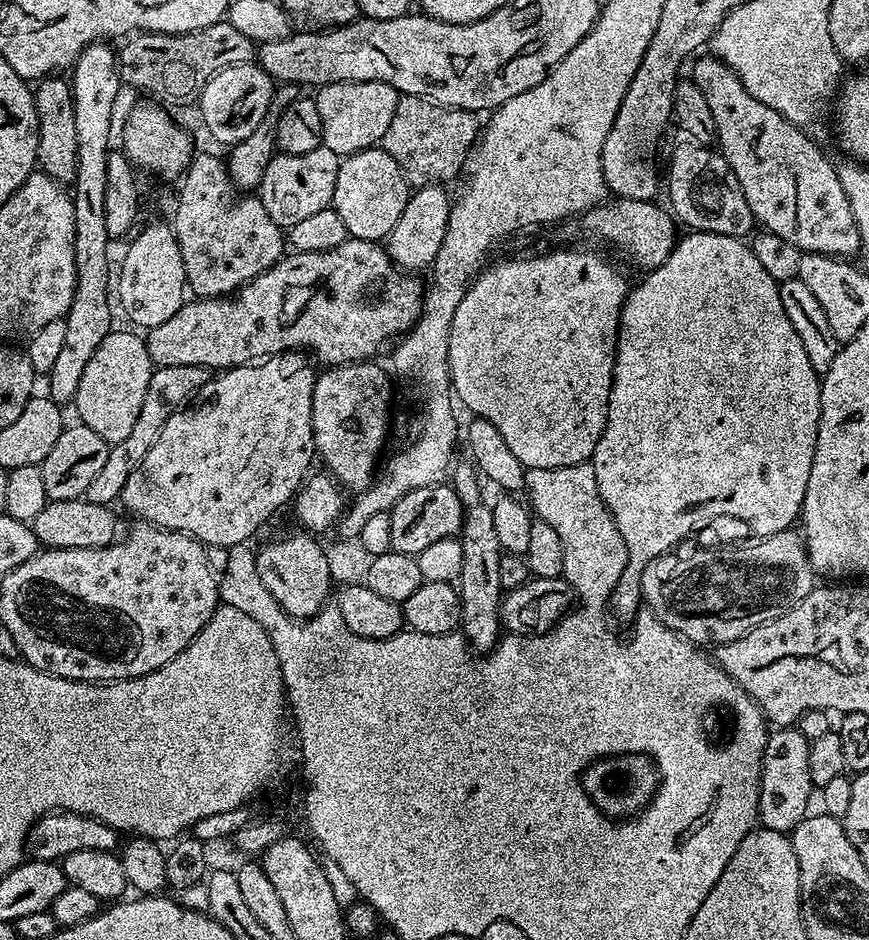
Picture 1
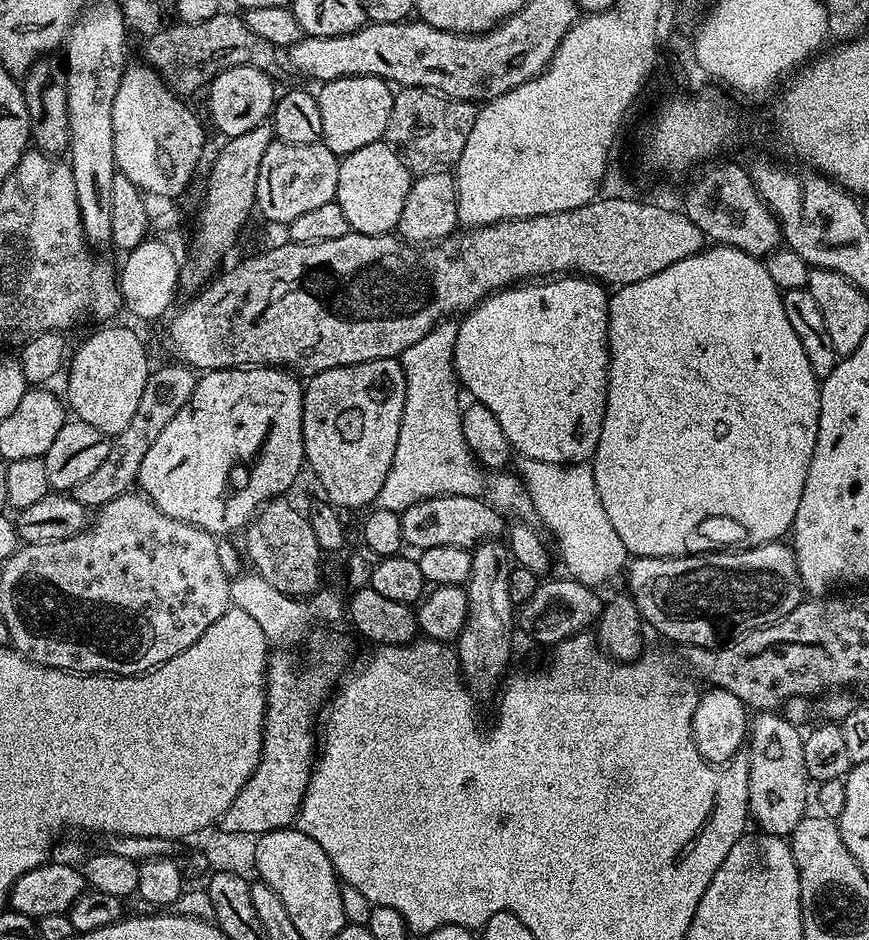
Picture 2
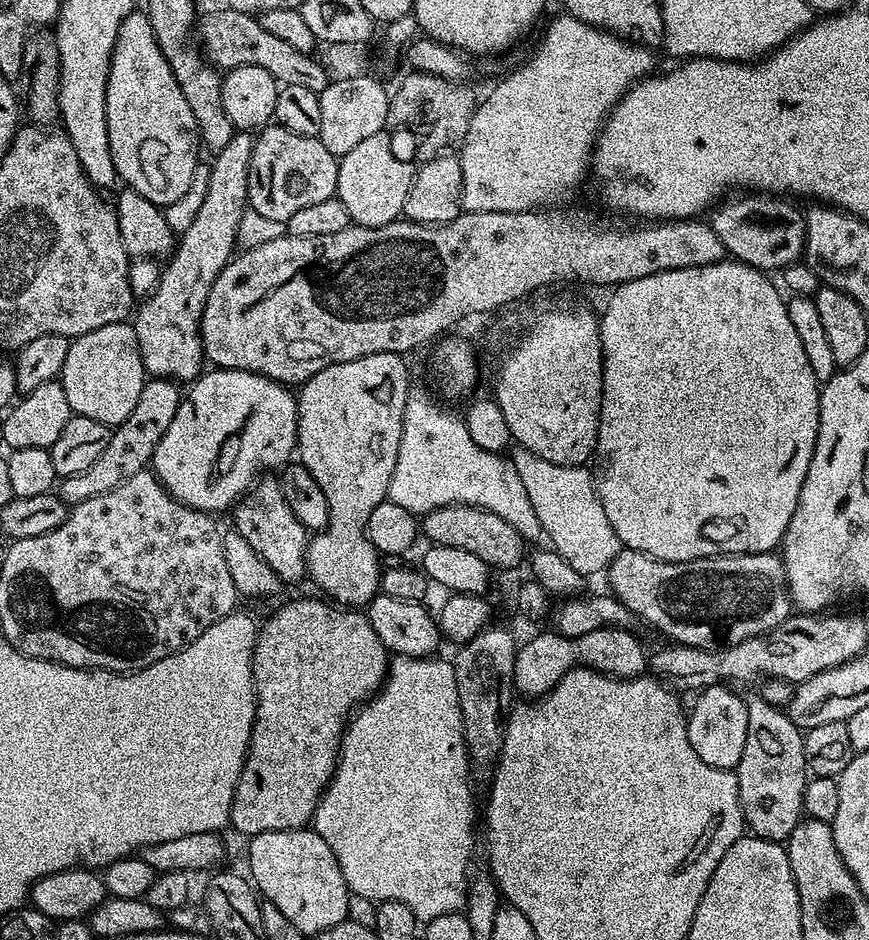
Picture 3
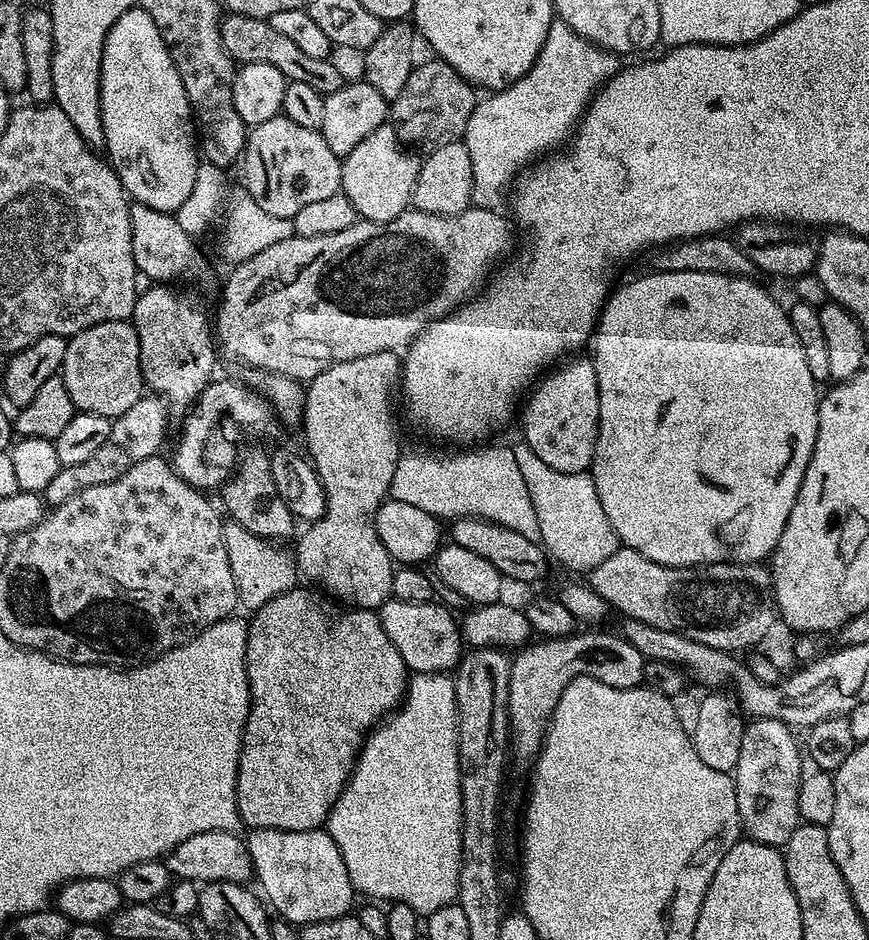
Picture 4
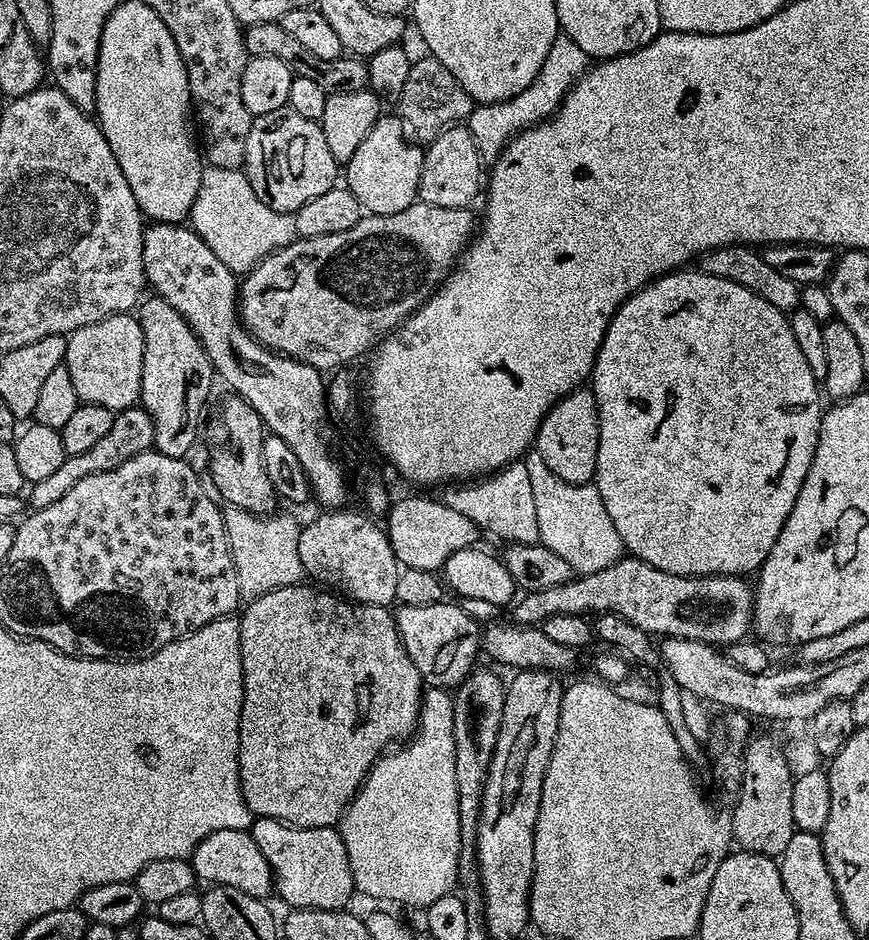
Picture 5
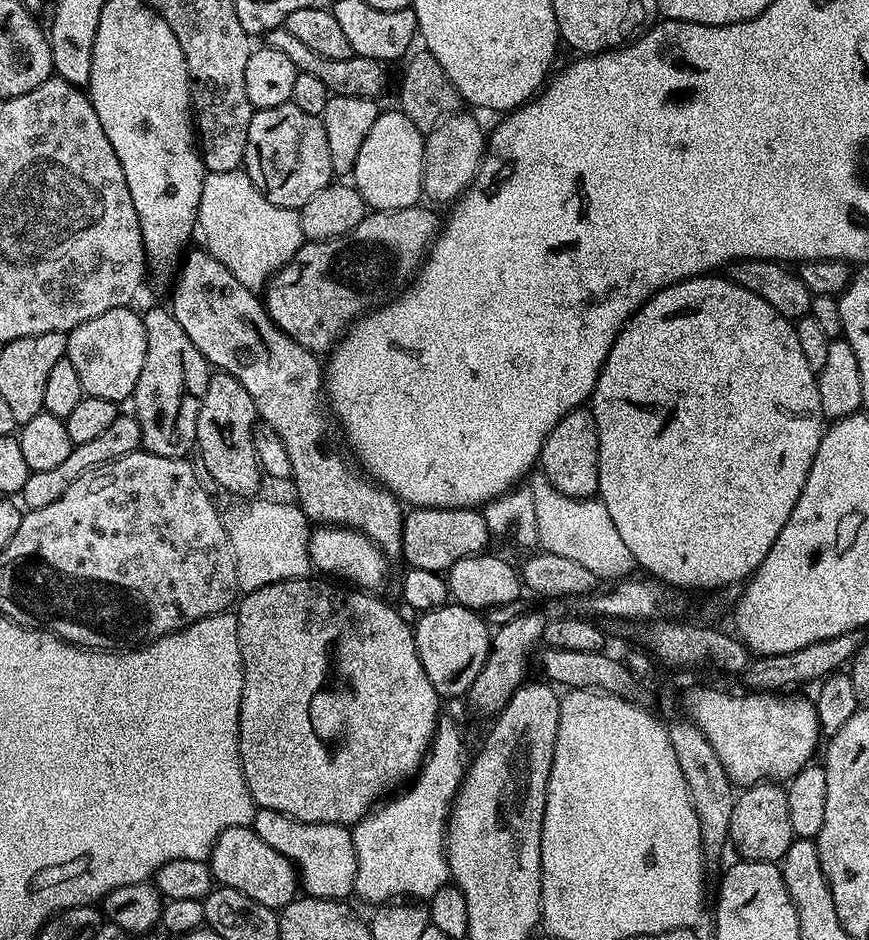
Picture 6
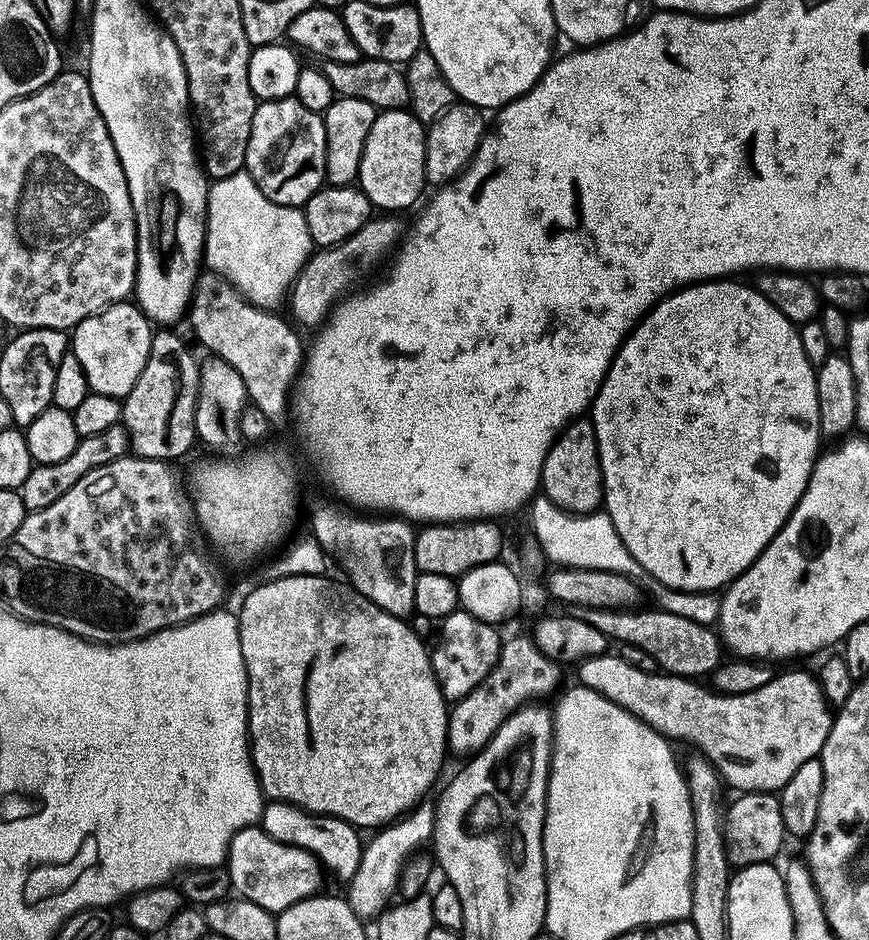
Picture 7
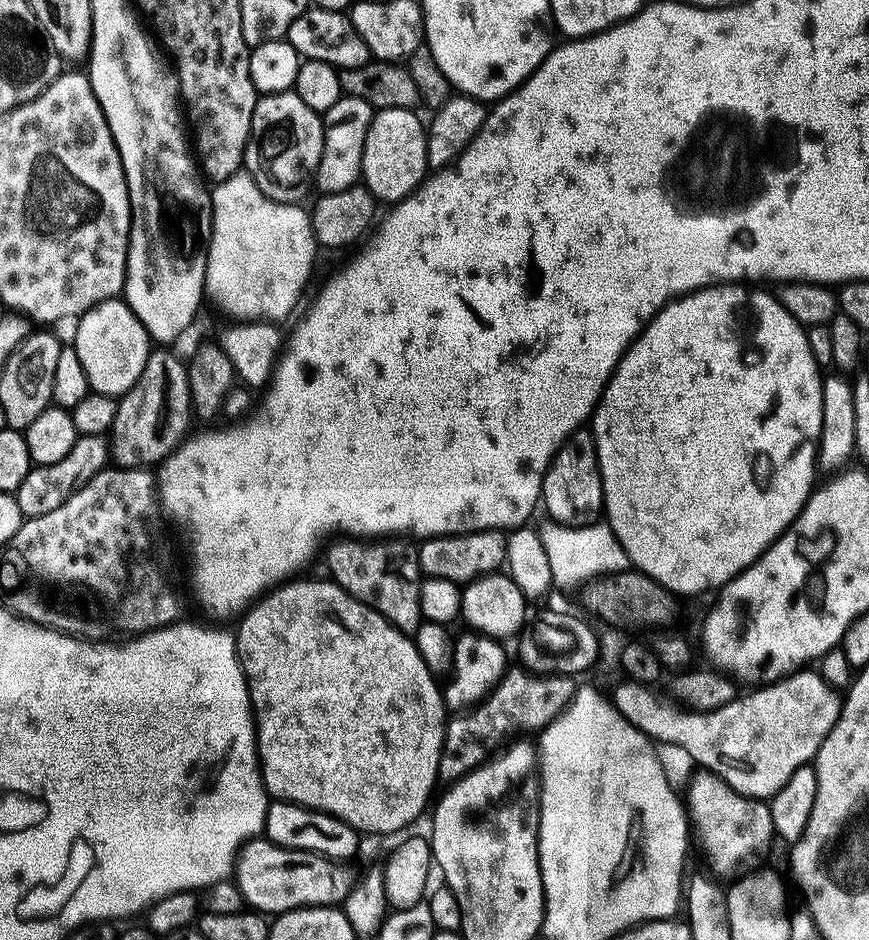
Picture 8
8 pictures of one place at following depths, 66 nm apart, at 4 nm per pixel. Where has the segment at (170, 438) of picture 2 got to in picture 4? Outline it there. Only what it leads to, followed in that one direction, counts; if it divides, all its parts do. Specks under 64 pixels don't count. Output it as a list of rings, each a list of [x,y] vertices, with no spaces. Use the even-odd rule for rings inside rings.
[[[213,379],[183,417],[185,420],[180,428],[180,441],[170,455],[170,463],[172,469],[190,486],[201,490],[223,489],[238,463],[236,443],[240,435],[243,432],[248,436],[264,432],[268,423],[273,423],[274,413],[268,401],[247,383],[244,384],[236,380]]]

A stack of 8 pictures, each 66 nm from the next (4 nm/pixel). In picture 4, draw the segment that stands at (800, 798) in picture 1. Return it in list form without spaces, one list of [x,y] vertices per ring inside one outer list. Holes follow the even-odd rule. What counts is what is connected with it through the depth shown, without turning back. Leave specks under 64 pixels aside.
[[[770,718],[749,719],[744,725],[742,734],[741,754],[734,771],[736,781],[736,797],[738,798],[738,814],[743,831],[747,839],[757,840],[759,844],[768,844],[771,848],[783,849],[786,842],[790,842],[790,834],[802,822],[798,810],[798,790],[800,789],[800,756],[802,760],[802,748],[796,745],[793,729],[781,720]]]

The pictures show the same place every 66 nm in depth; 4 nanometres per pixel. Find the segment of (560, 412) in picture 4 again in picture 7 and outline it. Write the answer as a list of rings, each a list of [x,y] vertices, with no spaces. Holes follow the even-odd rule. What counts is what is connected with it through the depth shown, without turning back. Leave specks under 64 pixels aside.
[[[577,418],[561,431],[546,454],[540,471],[543,495],[557,506],[573,514],[591,514],[601,507],[604,499],[604,479],[600,469],[600,451],[591,419]]]

